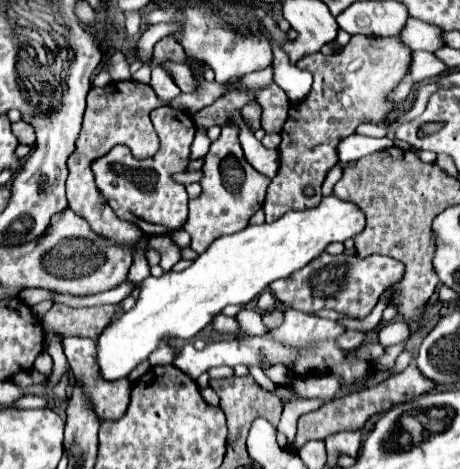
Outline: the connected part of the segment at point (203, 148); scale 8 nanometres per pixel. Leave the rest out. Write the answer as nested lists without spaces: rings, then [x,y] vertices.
[[[198,127],[198,129],[196,129],[194,143],[192,143],[192,159],[204,157],[204,155],[208,153],[208,145],[210,145],[208,129],[206,129],[206,127]]]

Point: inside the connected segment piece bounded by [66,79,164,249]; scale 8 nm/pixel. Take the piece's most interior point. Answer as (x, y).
(119, 114)

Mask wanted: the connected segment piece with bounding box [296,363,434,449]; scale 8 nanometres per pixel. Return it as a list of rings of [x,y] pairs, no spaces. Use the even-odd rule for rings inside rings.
[[[410,363],[406,367],[406,371],[382,381],[380,385],[372,385],[366,389],[366,395],[344,395],[344,397],[338,397],[338,399],[332,399],[328,403],[324,403],[320,409],[312,411],[312,413],[306,413],[300,417],[298,421],[298,435],[296,435],[296,449],[302,447],[304,443],[312,441],[312,439],[326,439],[328,435],[334,435],[334,433],[340,433],[340,431],[356,431],[356,429],[362,429],[364,423],[376,415],[378,411],[386,411],[406,399],[414,399],[422,393],[428,393],[432,391],[434,385],[418,371],[418,367],[414,363]]]

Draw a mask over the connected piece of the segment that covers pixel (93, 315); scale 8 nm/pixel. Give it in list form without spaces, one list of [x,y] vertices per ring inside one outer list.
[[[56,303],[44,317],[44,331],[54,331],[62,337],[92,337],[100,335],[100,331],[110,323],[114,315],[114,305],[98,305],[98,307],[68,307]]]

